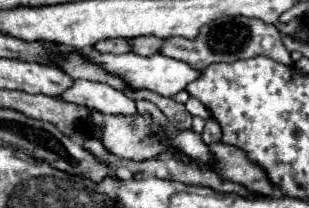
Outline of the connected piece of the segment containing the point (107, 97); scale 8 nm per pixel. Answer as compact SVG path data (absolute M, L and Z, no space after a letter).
M76 80L72 88L62 94L62 100L88 106L102 114L118 114L118 116L134 116L138 114L136 102L124 96L120 90L114 90L108 84Z

